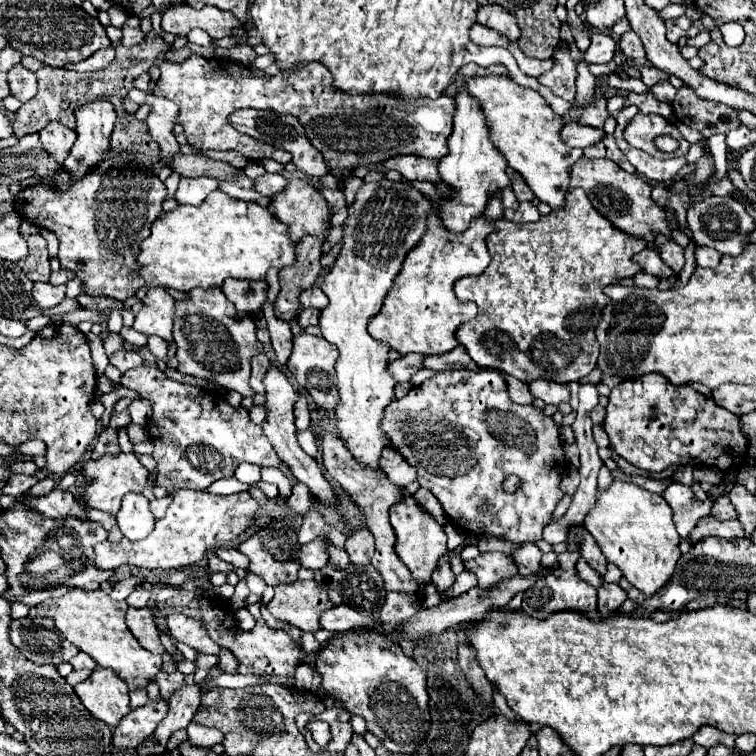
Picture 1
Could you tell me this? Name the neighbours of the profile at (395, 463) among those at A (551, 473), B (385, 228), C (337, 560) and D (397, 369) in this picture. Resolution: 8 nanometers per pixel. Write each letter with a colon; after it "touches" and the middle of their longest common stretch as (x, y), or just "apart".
A: touches (406, 459)
B: touches (381, 457)
C: apart
D: apart

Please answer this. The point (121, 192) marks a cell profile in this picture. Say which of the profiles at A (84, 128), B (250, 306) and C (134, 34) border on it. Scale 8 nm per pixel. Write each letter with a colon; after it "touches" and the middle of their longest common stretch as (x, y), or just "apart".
A: touches (85, 175)
B: apart
C: apart

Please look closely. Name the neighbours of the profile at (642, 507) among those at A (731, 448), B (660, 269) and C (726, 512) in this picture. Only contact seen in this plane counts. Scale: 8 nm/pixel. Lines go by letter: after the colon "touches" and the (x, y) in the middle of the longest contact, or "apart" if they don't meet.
A: apart
B: apart
C: apart

